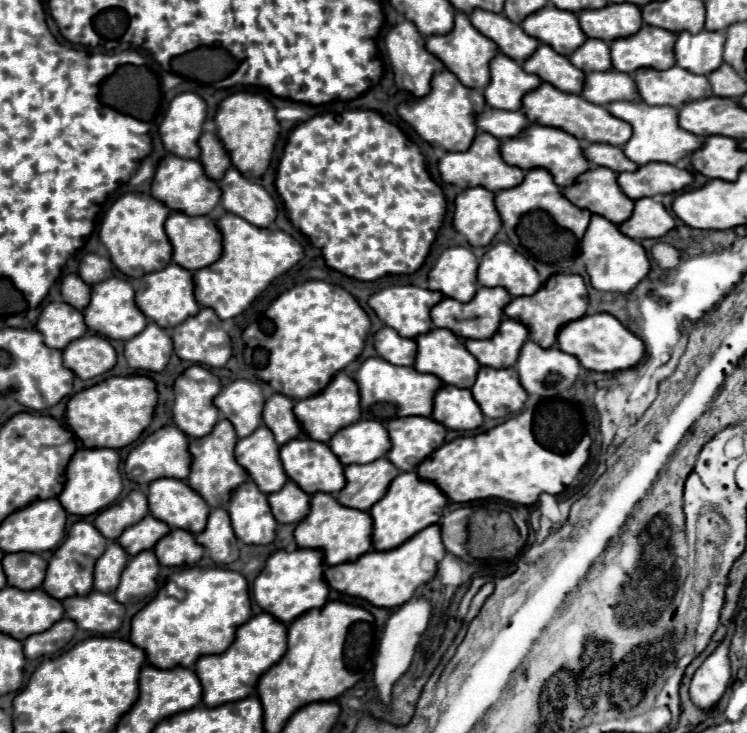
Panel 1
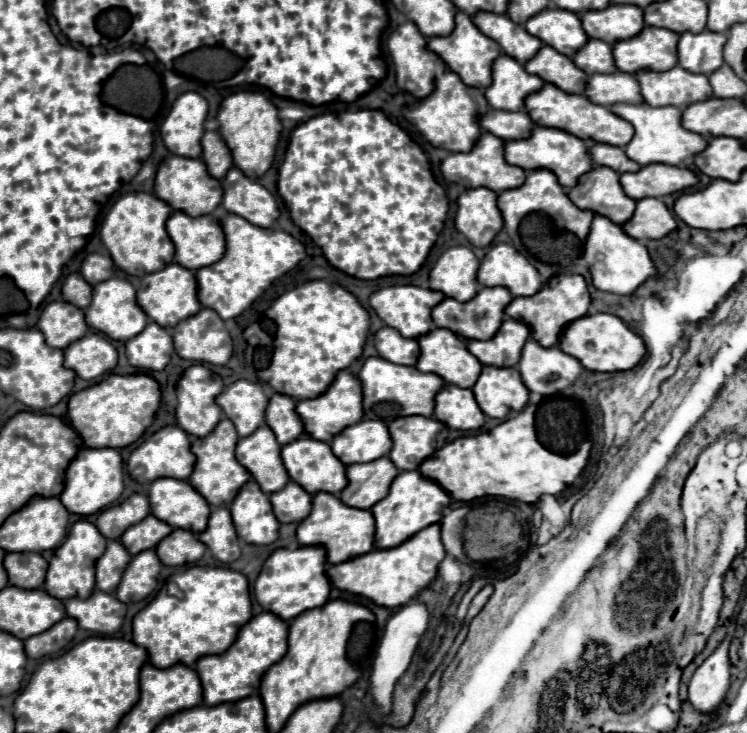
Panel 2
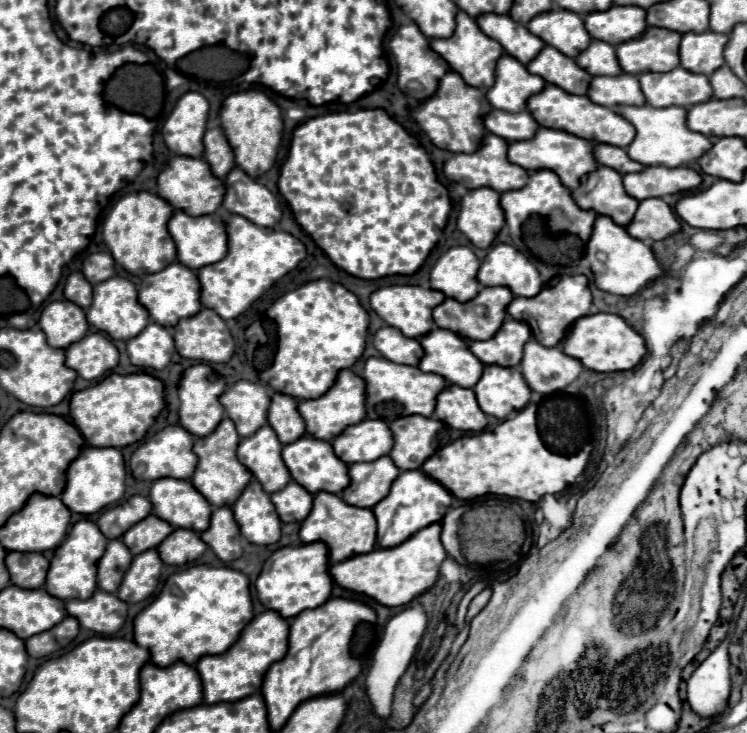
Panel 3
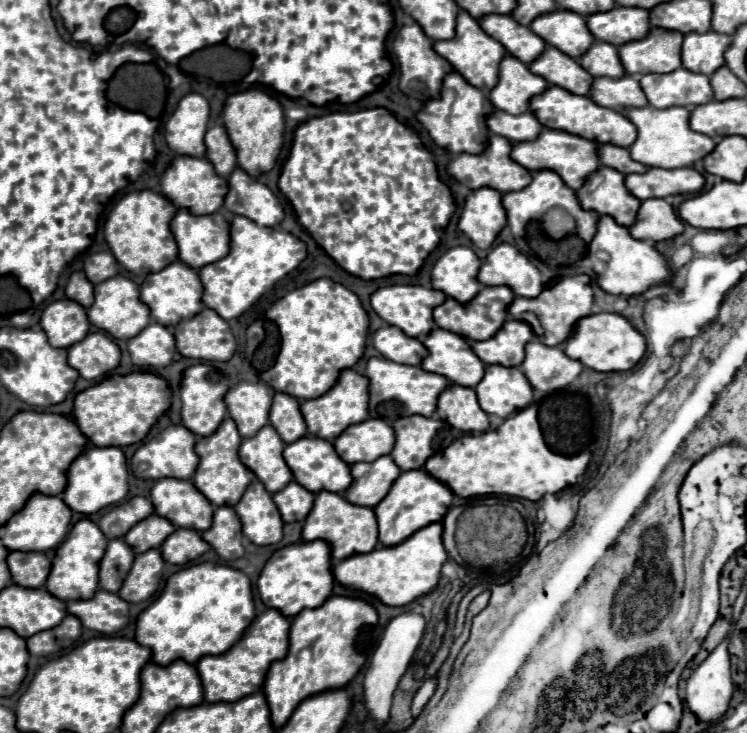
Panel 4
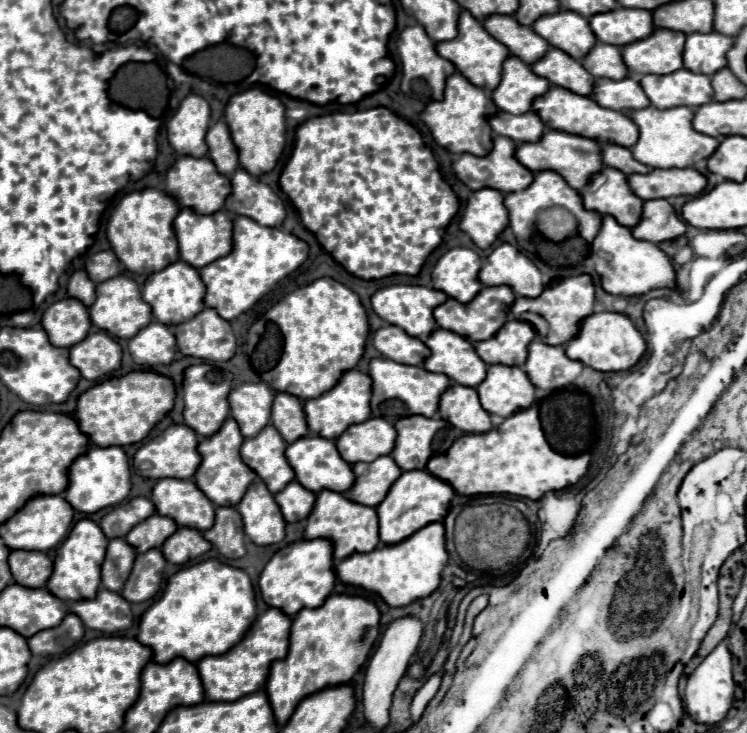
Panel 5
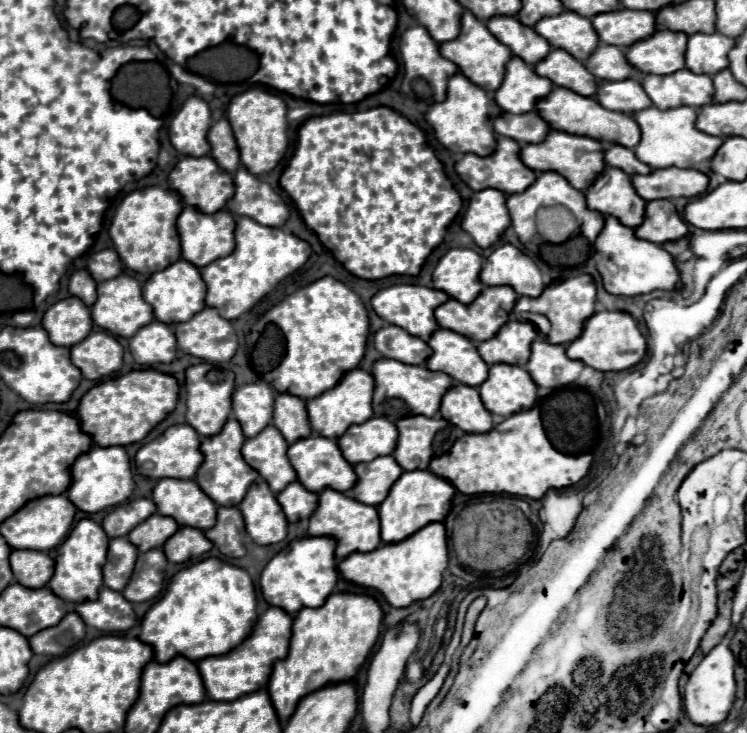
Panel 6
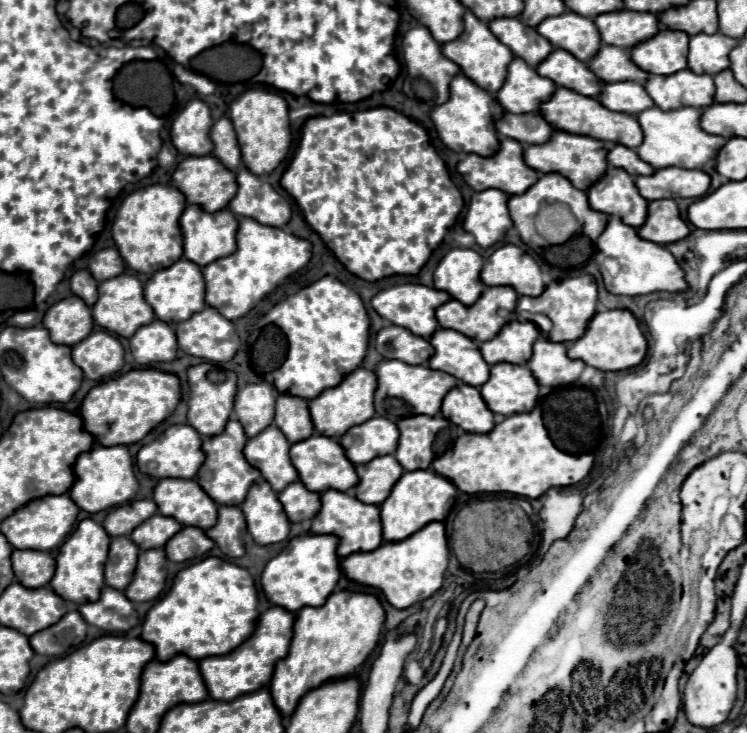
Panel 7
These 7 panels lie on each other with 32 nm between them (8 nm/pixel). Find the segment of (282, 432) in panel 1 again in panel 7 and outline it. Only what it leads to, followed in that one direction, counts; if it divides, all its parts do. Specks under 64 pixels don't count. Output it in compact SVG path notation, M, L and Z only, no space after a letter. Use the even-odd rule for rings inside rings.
M280 394L276 400L276 426L284 432L290 444L306 440L314 434L308 402L290 394Z

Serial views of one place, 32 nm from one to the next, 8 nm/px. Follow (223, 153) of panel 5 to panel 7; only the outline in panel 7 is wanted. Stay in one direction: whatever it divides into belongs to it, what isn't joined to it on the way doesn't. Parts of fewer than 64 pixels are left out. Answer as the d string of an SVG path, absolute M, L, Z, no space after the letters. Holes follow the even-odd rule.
M222 116L214 126L212 126L212 142L214 142L214 156L230 170L236 170L242 162L240 146L236 140L236 132L232 128L232 122L228 116Z

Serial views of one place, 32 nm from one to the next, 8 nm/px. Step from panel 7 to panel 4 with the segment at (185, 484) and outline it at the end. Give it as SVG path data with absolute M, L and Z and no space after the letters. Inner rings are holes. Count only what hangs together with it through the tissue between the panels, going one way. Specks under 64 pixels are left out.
M162 478L154 484L150 500L158 516L168 518L174 526L204 532L212 526L214 506L192 484L192 480Z

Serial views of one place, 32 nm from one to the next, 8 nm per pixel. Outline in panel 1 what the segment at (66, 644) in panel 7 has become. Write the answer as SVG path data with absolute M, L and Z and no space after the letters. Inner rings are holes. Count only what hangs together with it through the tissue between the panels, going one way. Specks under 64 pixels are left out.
M64 618L56 622L48 632L40 632L24 640L24 654L26 658L32 658L32 660L46 654L54 654L72 640L74 632L76 632L76 622Z

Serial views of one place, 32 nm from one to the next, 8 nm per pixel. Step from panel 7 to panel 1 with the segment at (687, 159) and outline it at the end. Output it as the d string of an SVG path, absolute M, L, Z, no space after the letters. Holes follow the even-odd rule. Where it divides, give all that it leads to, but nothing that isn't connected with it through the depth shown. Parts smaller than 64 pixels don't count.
M612 102L608 106L608 112L614 114L616 118L626 120L632 124L634 134L632 138L622 146L624 154L636 162L638 166L644 166L648 162L666 162L666 164L676 164L682 158L688 158L692 152L700 150L704 140L678 124L676 108L674 106L650 106L644 102Z

